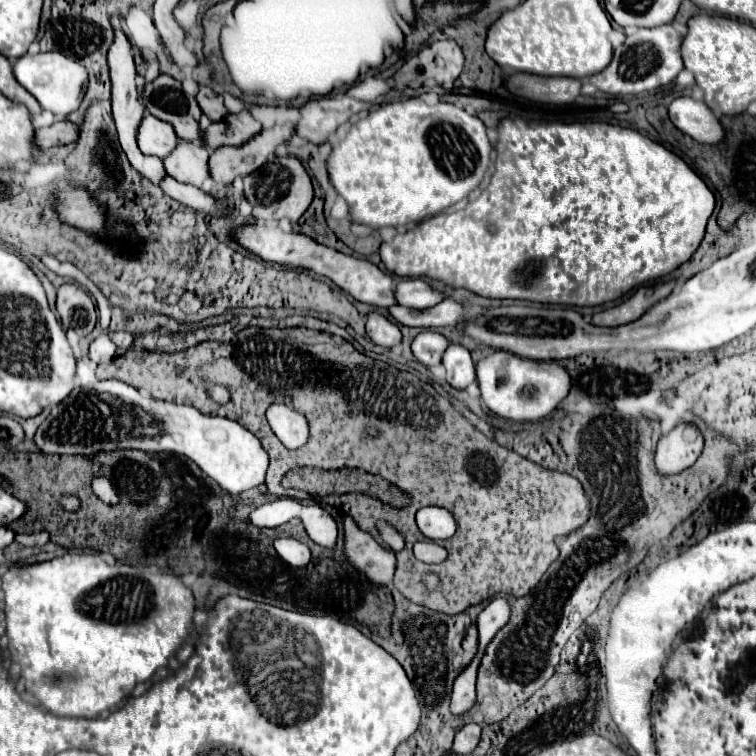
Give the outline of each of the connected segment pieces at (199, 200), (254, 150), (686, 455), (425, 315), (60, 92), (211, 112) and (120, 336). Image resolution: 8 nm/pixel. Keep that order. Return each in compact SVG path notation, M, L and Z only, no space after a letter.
M164 176L162 178L162 186L160 186L168 196L172 196L174 200L192 206L194 210L202 212L202 214L214 214L214 216L224 216L228 212L228 208L222 202L216 202L214 198L210 198L206 192L202 192L200 188L194 188L190 184L180 184L176 182L172 176Z
M294 124L274 126L268 130L262 130L258 136L248 140L244 146L222 146L210 154L210 172L212 178L220 184L230 184L234 176L250 174L258 170L270 154L274 154L274 148L282 142L286 142L294 134Z
M680 424L668 436L658 442L656 456L654 456L654 472L658 476L672 476L688 466L692 466L700 452L704 440L696 426Z
M446 298L440 304L426 308L426 310L412 310L400 304L394 304L392 308L388 308L390 316L404 324L404 326L418 326L418 328L436 328L436 326L456 326L456 320L462 318L464 308Z
M40 52L34 56L24 54L14 62L14 76L40 102L44 110L54 112L58 118L66 118L70 112L78 110L88 88L86 68L60 52Z
M198 84L198 94L196 94L196 102L200 106L200 110L212 120L212 122L220 122L224 120L224 116L228 114L228 110L224 108L224 100L220 94L216 94L212 88Z
M112 332L112 340L116 346L128 350L134 344L134 336L130 332Z

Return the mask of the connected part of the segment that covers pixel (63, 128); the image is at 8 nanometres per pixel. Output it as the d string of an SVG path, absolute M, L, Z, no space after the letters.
M58 120L48 128L38 128L36 130L36 144L40 150L46 150L50 146L58 146L58 144L70 144L78 140L78 126L72 124L70 120Z

